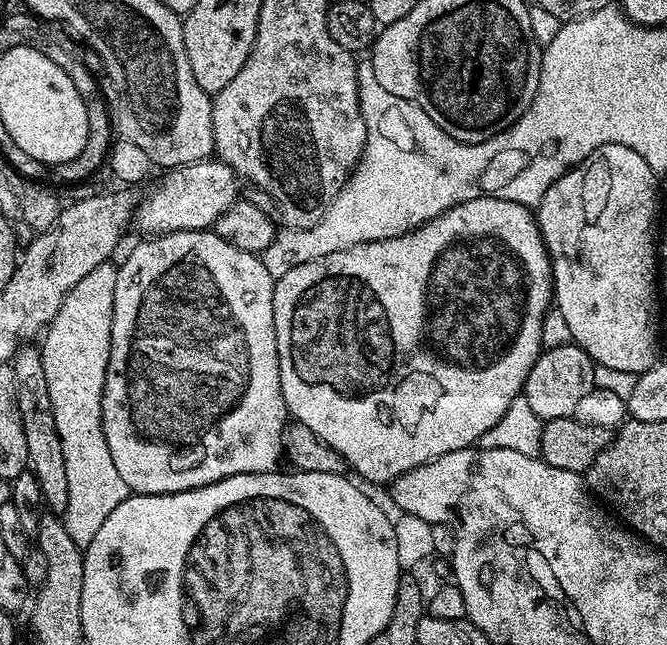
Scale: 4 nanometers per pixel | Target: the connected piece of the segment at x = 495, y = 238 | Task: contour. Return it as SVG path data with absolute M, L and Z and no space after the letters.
M482 194L478 198L467 200L450 210L446 210L441 216L434 217L433 220L427 220L422 227L416 228L412 232L407 232L394 238L350 246L346 250L338 250L334 254L326 254L326 258L314 258L314 262L302 262L298 266L294 266L294 270L290 270L290 274L286 274L281 280L275 281L274 298L272 301L274 302L274 330L276 331L276 341L278 342L280 385L282 386L282 398L284 399L284 405L288 408L289 417L295 423L314 430L314 434L318 434L318 438L322 438L322 442L326 442L326 446L333 448L344 459L344 463L349 469L353 468L357 472L355 475L361 481L369 480L372 484L384 484L384 486L388 486L391 485L397 476L406 474L410 470L414 470L418 466L422 466L442 454L450 454L454 450L473 447L473 445L480 441L482 434L486 434L486 430L493 428L498 422L498 418L502 418L502 414L506 414L506 410L510 408L510 402L514 402L514 398L523 393L526 378L542 351L542 322L544 321L544 315L550 311L554 304L552 259L548 257L548 251L540 233L540 224L529 205Z

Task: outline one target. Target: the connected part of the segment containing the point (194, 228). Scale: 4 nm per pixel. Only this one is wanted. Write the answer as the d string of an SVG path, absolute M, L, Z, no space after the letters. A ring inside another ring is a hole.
M219 158L199 160L193 164L182 164L179 168L165 171L164 176L136 205L134 213L134 228L144 232L145 237L162 236L166 232L202 232L211 229L216 220L230 210L230 206L238 199L236 184L238 177L236 171Z

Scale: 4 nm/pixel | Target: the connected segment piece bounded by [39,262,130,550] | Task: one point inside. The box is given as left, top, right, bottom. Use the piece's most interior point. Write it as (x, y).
(76, 349)

